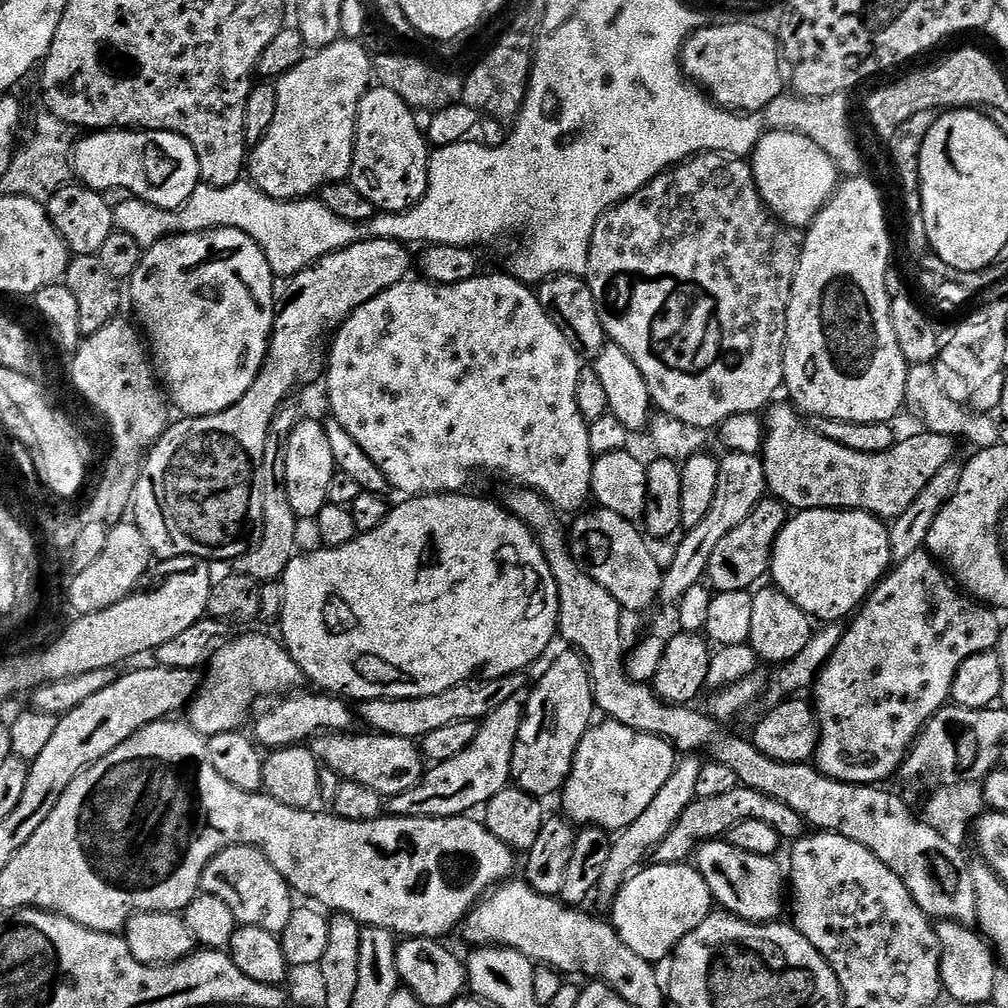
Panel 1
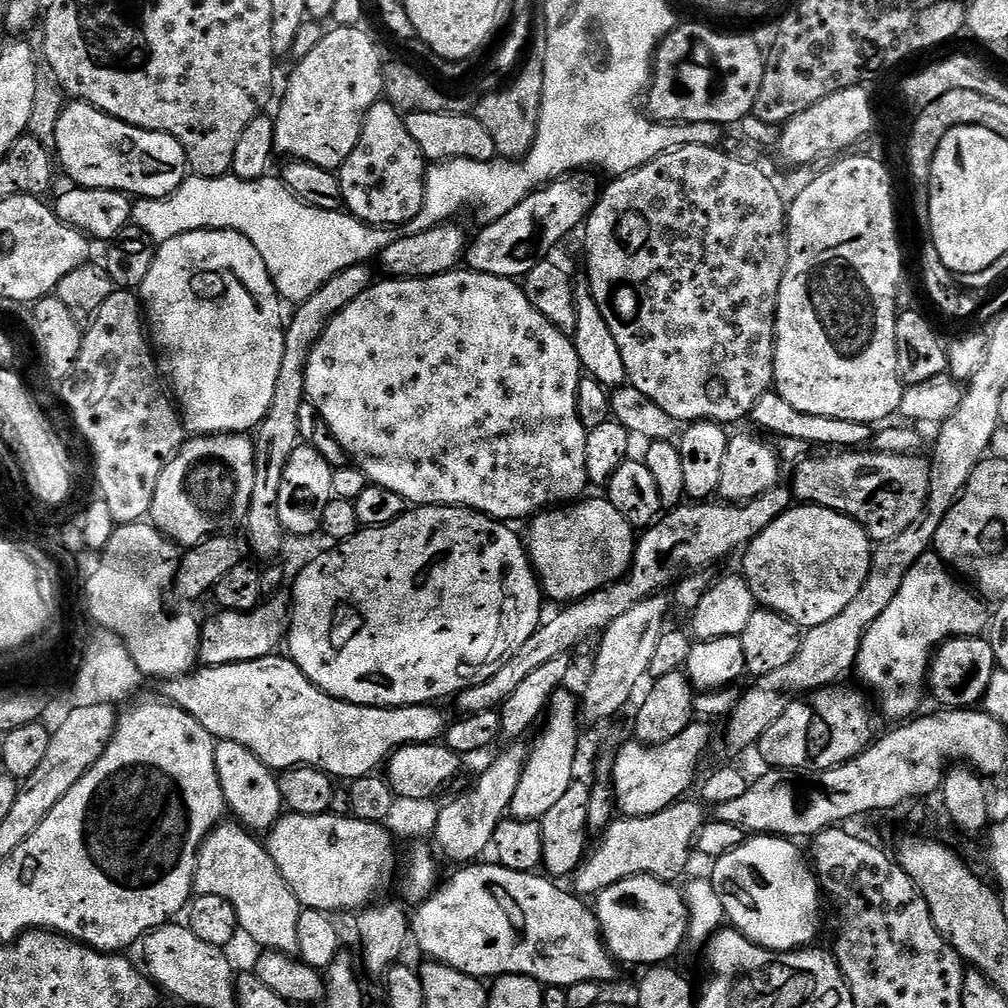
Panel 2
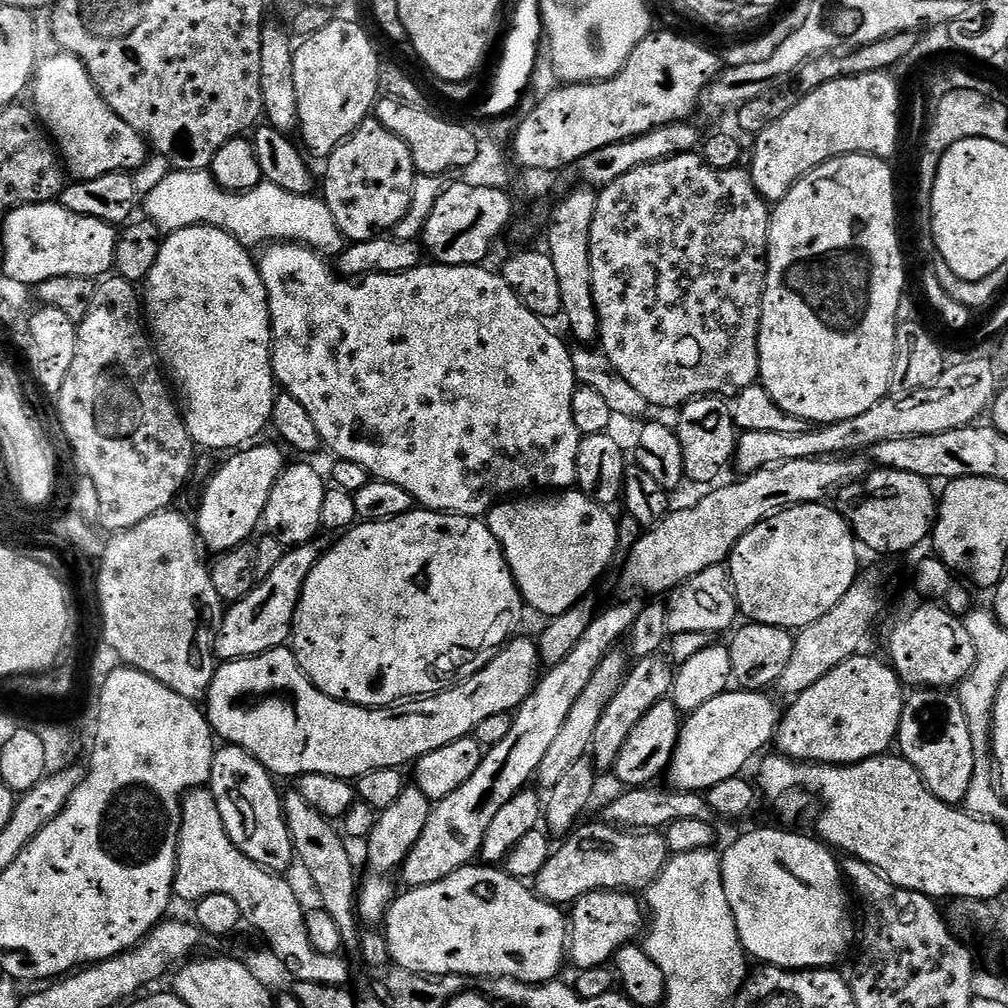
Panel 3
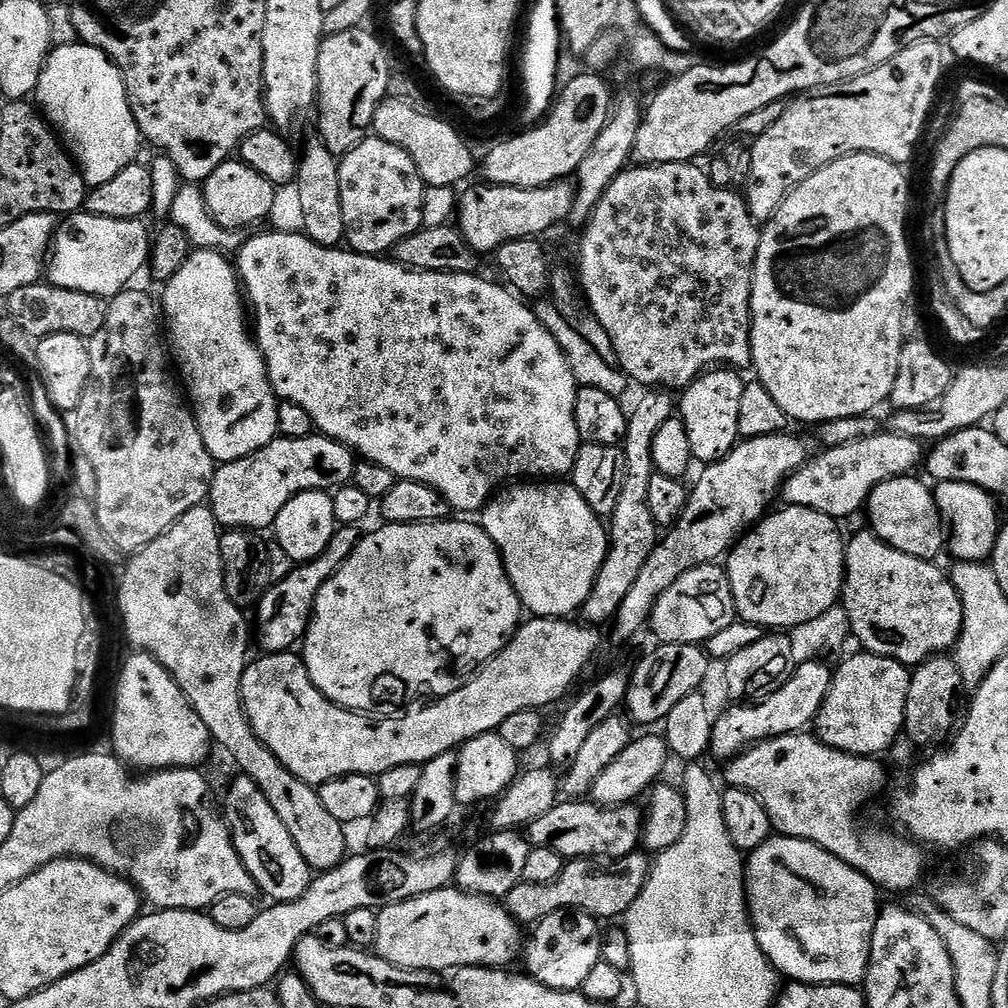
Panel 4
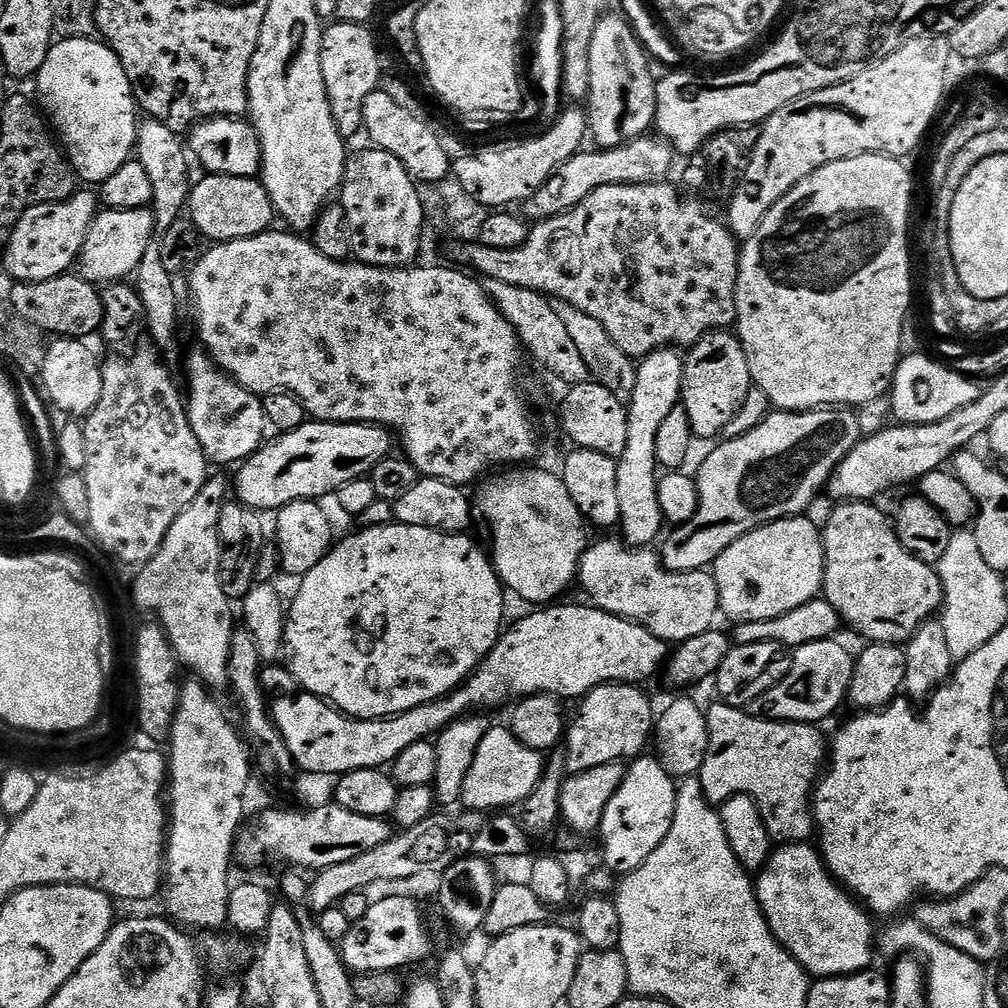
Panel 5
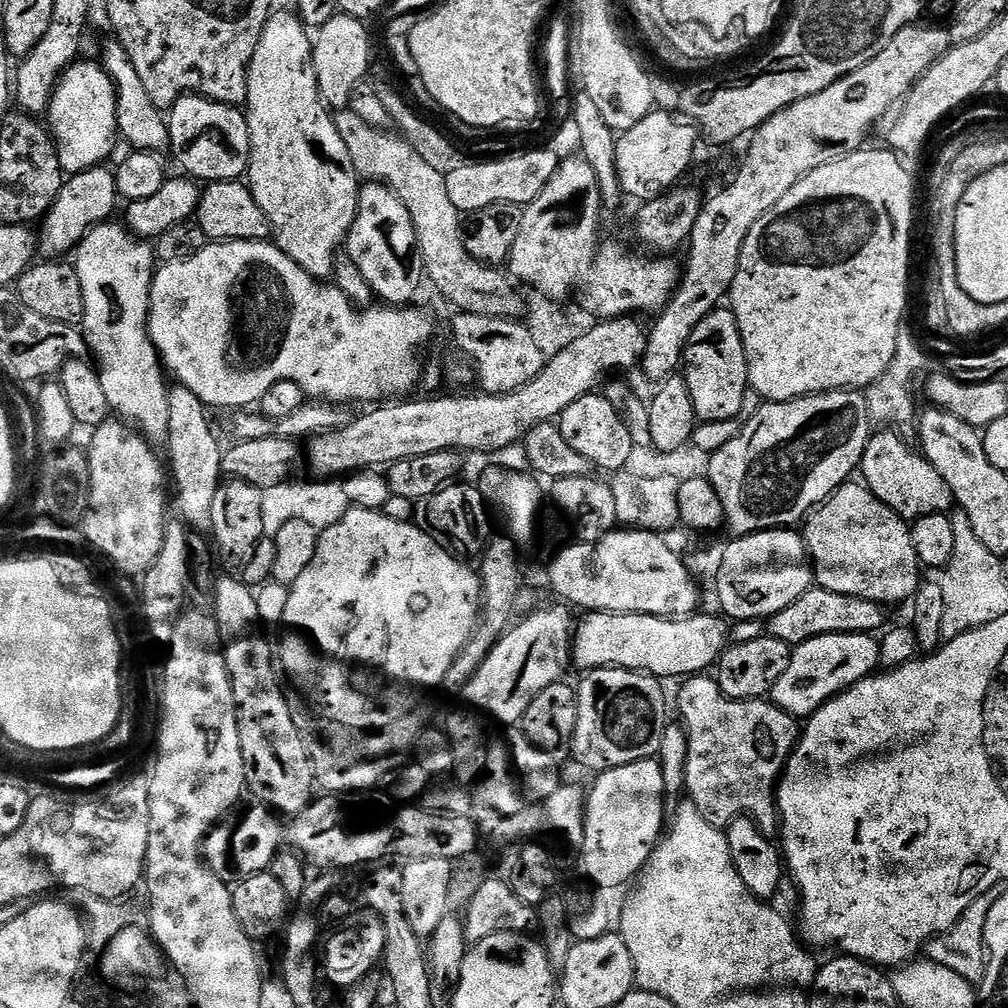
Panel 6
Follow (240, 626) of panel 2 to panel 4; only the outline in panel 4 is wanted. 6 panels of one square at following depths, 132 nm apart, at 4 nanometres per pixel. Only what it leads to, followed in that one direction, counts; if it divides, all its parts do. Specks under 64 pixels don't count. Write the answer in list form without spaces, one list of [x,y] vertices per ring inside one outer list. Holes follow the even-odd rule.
[[[341,525],[337,527],[331,544],[322,554],[310,563],[293,567],[286,578],[269,585],[264,596],[256,605],[258,611],[258,636],[267,653],[289,651],[304,637],[304,632],[311,619],[313,603],[318,590],[340,568],[342,562],[353,552],[354,546],[360,540],[361,529],[357,525]]]

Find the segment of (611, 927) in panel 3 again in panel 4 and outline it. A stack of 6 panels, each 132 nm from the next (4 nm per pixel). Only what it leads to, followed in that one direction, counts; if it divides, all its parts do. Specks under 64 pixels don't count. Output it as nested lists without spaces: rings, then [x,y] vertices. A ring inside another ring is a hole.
[[[565,910],[542,918],[531,929],[522,949],[523,967],[538,982],[558,990],[575,992],[583,989],[586,978],[594,966],[602,962],[602,949],[606,943],[605,933],[600,933],[601,921],[589,912]]]

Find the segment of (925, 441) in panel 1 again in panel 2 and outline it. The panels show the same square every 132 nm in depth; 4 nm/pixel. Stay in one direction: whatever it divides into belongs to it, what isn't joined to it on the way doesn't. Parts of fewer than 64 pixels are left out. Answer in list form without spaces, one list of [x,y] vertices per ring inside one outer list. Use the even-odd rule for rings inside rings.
[[[840,450],[837,456],[809,458],[794,468],[790,489],[797,501],[817,504],[857,520],[874,542],[898,538],[926,504],[931,463],[923,455],[882,454],[875,450]]]

